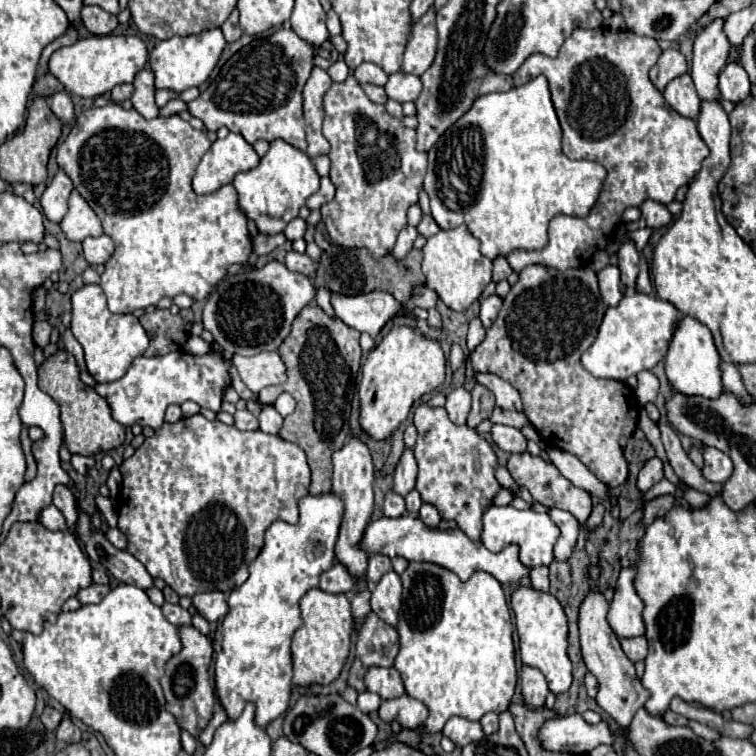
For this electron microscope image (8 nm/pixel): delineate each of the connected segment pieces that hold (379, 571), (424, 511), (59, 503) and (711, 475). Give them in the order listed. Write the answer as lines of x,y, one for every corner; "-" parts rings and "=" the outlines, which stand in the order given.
370,555
370,559
368,559
368,569
366,569
366,577
368,577
368,581
374,585
374,583
378,583
380,577
382,577
384,573
388,573
390,569
392,569
392,563
390,563
390,559
388,559
386,555
=
424,503
424,505
420,507
420,519
422,519
424,525
428,525
428,527
438,527
438,523
442,521
438,509
436,509
434,505
428,505
428,503
=
56,485
52,503
66,517
66,525
72,529
76,525
76,521
78,521
78,509
76,509
76,499
74,499
72,491
66,485
=
704,447
702,473
712,483
724,483
732,475
732,459
716,447

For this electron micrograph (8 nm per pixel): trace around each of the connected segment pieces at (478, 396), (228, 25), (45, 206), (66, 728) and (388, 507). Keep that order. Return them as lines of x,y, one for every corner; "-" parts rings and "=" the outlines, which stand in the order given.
476,385
472,389
472,411
468,415
468,427
476,427
480,421
490,419
494,409
494,397
492,391
486,389
484,385
=
234,11
234,13
226,19
226,23
222,25
222,33
224,33
224,37
226,37
228,43
234,43
234,41
240,39
242,29
240,29
240,25
238,25
238,11
=
58,171
56,177
48,183
40,203
42,203
42,211
50,221
60,223
62,217
68,211
68,195
72,191
72,181
68,179
68,175
64,171
=
66,715
64,719
62,719
62,723
60,723
60,727
56,729
56,737
58,739
62,739
62,741
66,741
66,743
70,743
70,737
74,735
74,731
76,731
76,725
70,721
70,717
=
388,491
386,497
384,497
384,515
386,517
400,517
402,513
406,513
404,497
400,497
398,493

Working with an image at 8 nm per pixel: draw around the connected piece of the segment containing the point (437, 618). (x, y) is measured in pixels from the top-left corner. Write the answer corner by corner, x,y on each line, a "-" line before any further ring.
412,561
402,577
402,607
398,621
400,651
394,667
402,675
406,695
428,707
428,719
422,723
424,733
442,731
444,723
458,715
478,721
488,711
504,713
512,701
517,684
513,625
502,585
486,571
476,571
468,581
460,581
452,571
434,567
434,563

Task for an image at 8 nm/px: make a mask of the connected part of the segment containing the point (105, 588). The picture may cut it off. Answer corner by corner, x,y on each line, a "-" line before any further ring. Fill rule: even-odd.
90,585
90,587
86,587
86,589
82,589
76,597
78,597
78,601
80,603
98,603
98,601
102,601
106,595
110,593
110,585

